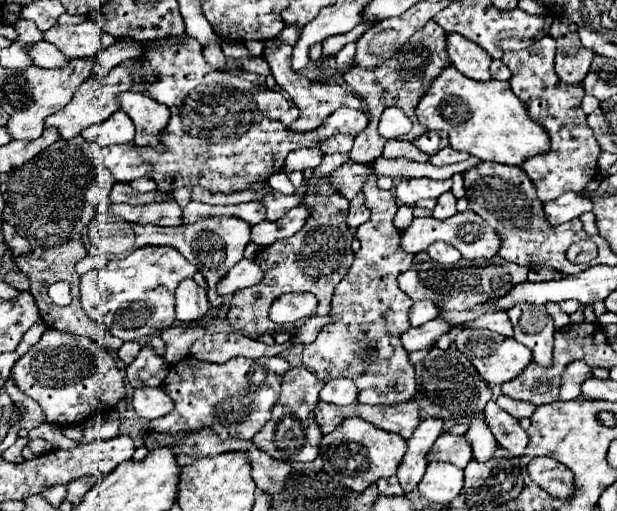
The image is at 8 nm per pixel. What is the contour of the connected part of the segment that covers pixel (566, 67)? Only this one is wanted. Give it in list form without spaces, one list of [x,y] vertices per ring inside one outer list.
[[[560,18],[552,24],[548,34],[558,42],[558,50],[556,50],[558,78],[568,84],[582,82],[584,76],[588,74],[594,54],[592,54],[592,50],[582,46],[576,24],[568,18]]]

